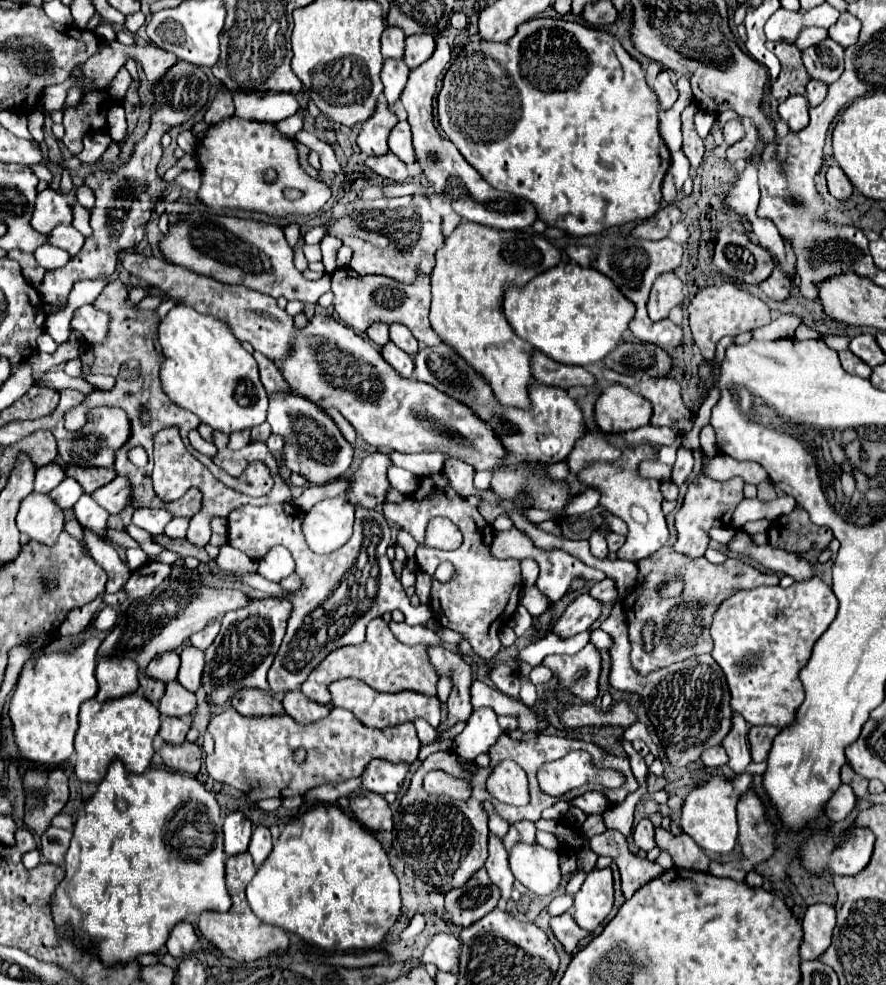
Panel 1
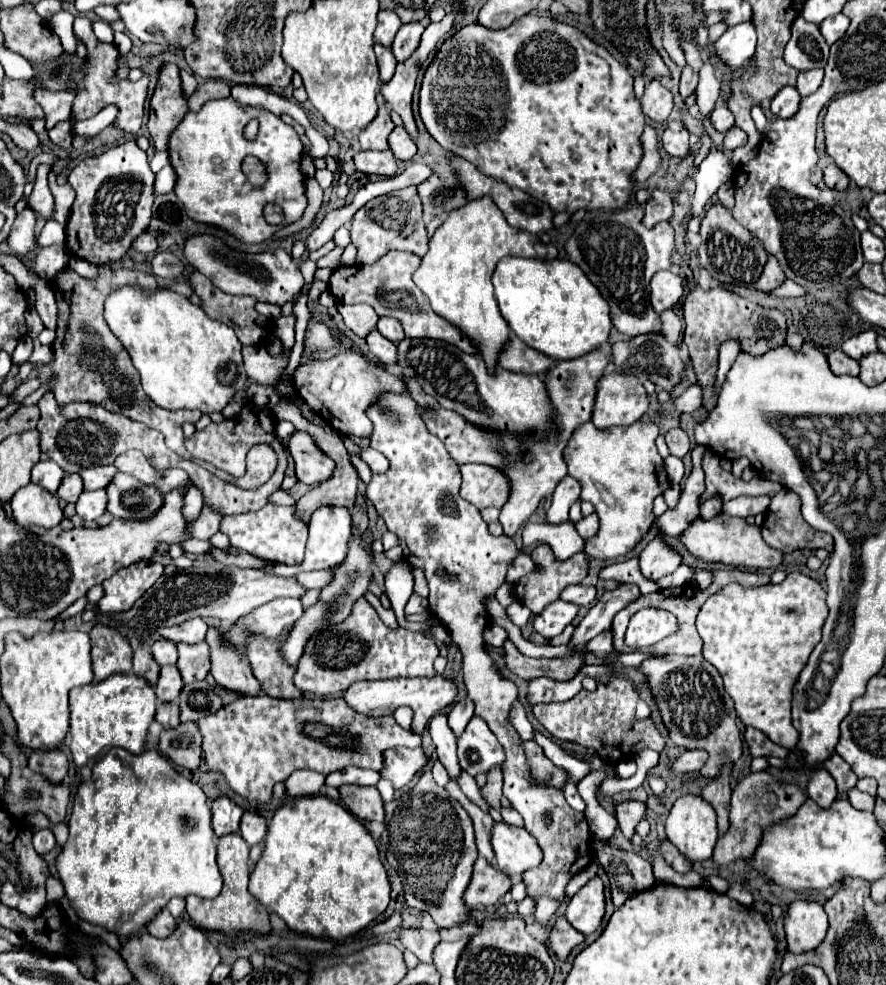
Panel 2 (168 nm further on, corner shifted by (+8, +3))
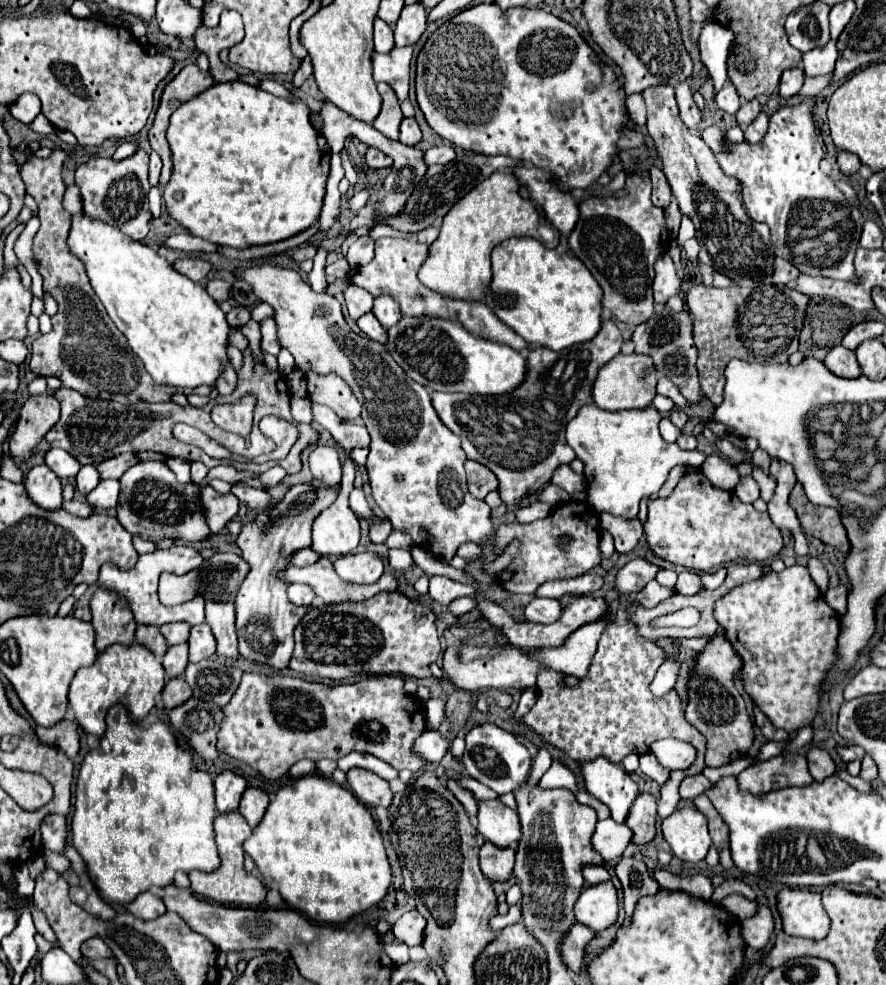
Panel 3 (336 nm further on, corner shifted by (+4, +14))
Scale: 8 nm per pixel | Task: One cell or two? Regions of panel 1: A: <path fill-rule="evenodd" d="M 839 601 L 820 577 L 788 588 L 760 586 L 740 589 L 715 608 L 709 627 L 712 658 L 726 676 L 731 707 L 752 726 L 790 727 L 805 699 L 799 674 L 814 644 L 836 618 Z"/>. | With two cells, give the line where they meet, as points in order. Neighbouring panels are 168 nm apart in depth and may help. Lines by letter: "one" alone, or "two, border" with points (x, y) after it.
A: one

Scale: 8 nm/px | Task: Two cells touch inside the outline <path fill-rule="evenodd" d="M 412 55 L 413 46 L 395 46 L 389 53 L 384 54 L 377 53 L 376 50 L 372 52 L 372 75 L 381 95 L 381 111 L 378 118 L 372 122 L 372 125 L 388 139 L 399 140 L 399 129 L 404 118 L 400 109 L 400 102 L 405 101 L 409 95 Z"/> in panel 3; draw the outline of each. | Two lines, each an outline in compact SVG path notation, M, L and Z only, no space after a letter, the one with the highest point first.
M413 46L393 47L389 53L372 52L372 75L376 84L383 82L389 85L397 95L399 102L405 101L408 98L410 88L410 62L413 58Z
M378 82L377 89L381 95L381 111L372 125L388 139L399 140L399 129L404 118L399 99L386 83Z

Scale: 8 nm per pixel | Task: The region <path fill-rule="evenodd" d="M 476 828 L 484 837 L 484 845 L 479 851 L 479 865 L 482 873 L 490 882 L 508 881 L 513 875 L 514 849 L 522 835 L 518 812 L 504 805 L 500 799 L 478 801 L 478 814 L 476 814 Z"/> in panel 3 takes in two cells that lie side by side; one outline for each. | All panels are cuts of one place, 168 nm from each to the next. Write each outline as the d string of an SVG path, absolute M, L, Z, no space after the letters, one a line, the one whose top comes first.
M500 799L478 801L476 828L484 840L499 848L516 847L522 835L518 812Z
M485 840L479 851L479 865L490 882L504 882L511 878L514 868L514 849L516 847L499 848Z

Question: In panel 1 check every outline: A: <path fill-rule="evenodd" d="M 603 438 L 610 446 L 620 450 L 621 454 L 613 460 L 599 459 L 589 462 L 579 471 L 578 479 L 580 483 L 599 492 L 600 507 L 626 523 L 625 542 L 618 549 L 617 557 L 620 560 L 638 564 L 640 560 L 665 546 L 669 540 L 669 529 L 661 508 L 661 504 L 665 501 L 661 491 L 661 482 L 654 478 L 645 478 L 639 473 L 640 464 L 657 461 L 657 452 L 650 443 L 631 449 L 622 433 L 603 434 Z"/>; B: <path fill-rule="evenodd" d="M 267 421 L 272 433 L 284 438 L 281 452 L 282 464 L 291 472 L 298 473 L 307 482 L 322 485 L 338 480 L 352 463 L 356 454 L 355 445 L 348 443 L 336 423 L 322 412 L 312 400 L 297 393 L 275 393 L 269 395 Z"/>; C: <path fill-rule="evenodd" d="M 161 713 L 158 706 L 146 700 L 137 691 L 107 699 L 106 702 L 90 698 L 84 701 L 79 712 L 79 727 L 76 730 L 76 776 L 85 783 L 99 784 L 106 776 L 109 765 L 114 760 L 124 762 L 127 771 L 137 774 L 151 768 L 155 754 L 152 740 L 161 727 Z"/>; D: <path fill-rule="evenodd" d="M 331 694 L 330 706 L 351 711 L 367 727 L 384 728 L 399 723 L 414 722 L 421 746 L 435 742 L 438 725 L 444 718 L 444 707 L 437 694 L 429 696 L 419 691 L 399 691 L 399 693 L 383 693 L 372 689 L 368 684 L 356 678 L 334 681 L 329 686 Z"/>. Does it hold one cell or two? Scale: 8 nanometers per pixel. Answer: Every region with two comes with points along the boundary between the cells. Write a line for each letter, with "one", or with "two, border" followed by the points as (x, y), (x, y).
A: one
B: one
C: one
D: two, border (412, 721), (417, 717), (422, 717), (436, 728)

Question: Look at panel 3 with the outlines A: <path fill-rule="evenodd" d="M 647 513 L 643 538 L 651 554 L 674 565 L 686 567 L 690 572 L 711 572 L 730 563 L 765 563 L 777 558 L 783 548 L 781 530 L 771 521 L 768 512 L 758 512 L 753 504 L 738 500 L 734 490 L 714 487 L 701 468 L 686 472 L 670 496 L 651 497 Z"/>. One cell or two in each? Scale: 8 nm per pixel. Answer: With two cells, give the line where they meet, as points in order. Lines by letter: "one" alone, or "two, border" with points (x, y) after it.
A: one

